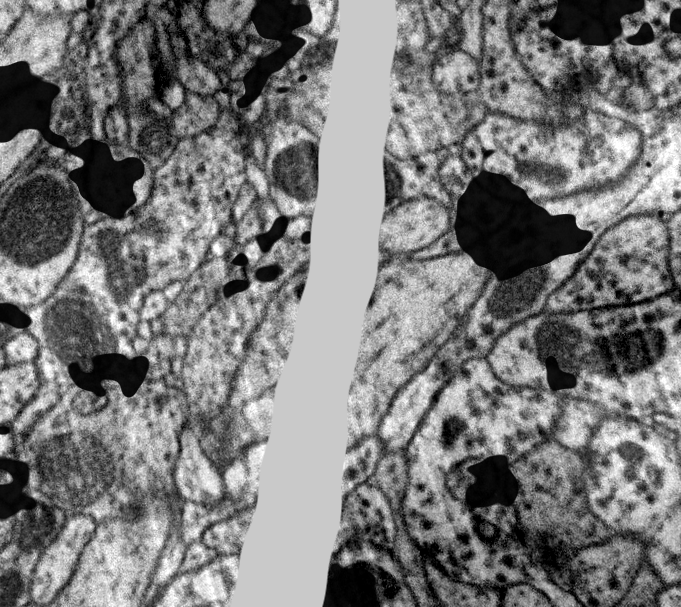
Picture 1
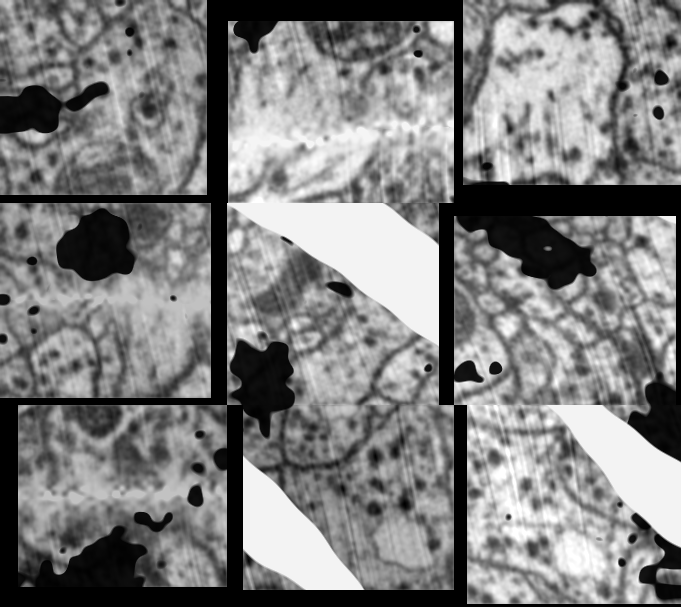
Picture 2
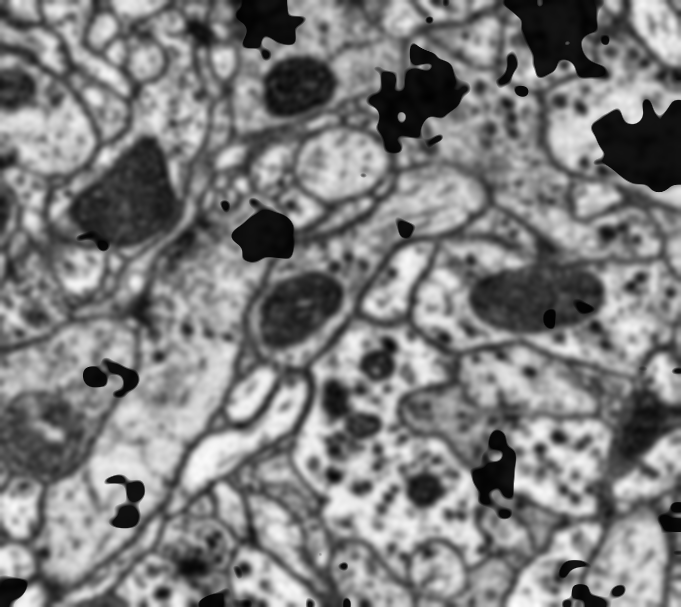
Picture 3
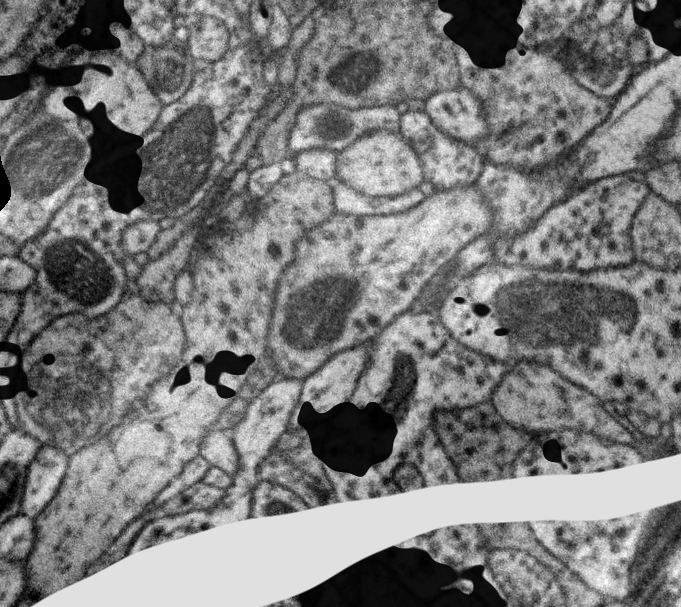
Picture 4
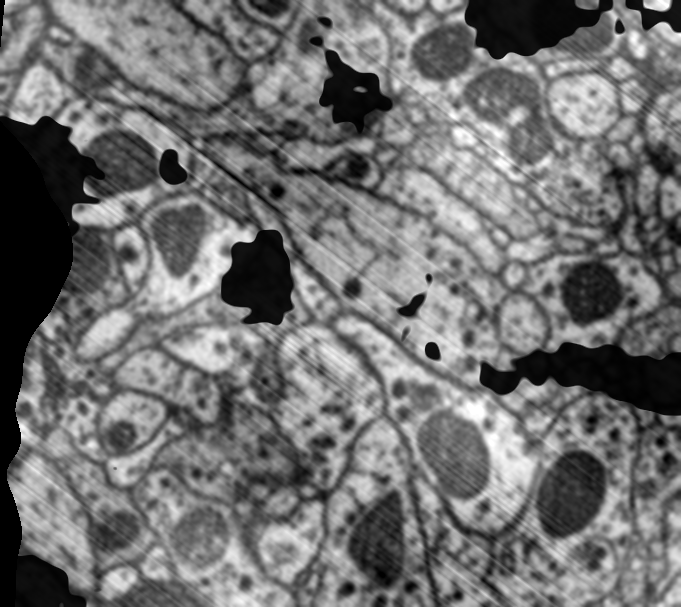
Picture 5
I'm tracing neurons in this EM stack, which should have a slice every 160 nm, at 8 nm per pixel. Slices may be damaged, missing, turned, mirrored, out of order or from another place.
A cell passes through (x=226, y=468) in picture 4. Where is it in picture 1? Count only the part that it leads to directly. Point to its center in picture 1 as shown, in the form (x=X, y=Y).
(x=197, y=480)

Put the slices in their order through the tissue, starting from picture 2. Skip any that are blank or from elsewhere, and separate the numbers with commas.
2, 3, 4, 1, 5

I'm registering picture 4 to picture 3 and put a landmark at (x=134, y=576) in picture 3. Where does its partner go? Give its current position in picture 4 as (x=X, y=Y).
(x=143, y=539)

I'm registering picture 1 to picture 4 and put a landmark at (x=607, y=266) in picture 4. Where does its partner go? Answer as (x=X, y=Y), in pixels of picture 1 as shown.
(x=639, y=298)

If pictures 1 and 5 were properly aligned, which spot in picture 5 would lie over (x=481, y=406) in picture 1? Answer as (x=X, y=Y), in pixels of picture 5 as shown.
(x=343, y=403)

